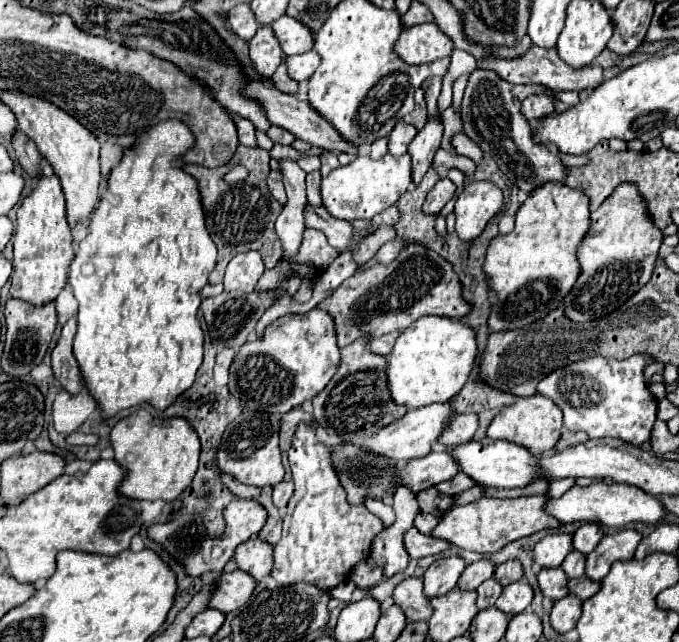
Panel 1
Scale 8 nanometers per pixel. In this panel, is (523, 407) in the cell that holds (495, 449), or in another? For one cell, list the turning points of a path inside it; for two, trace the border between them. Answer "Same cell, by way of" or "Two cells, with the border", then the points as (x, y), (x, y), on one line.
Two cells, with the border (487, 437), (513, 442), (518, 444), (518, 446), (523, 446), (530, 454), (537, 457)

